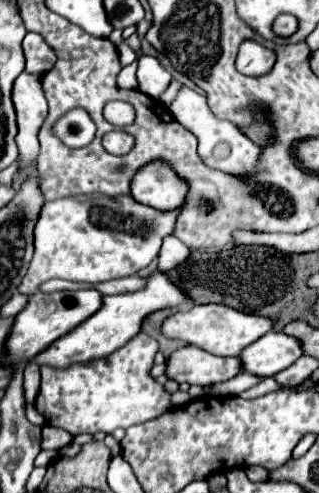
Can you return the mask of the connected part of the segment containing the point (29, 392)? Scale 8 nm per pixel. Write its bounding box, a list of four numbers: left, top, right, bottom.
[25,363,39,403]

